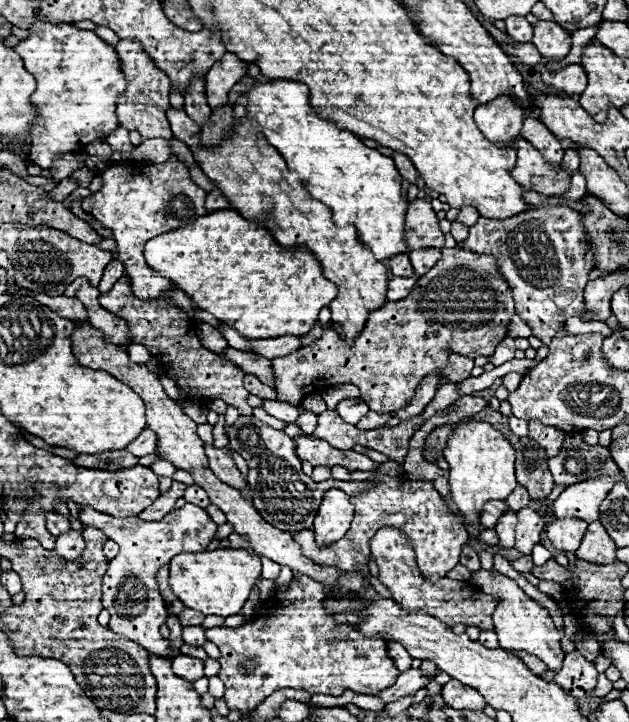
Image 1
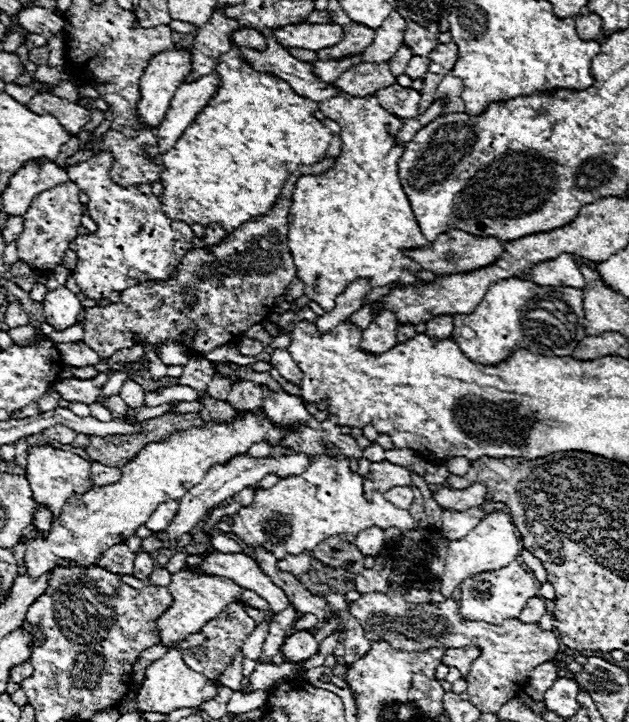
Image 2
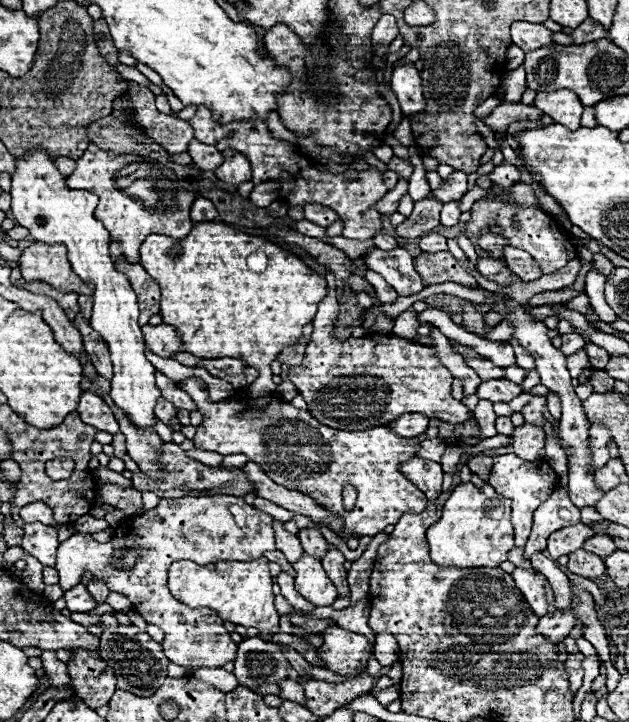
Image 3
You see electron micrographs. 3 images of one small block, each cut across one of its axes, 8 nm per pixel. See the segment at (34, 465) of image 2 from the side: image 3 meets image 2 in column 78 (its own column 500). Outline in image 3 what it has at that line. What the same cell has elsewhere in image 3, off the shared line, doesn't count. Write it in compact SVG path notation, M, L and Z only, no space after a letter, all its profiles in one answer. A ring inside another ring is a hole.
M506 454L506 456L496 456L494 458L494 468L490 474L488 484L502 496L512 500L512 524L516 532L516 546L524 546L530 530L532 530L532 514L534 510L548 500L548 496L554 492L558 482L556 472L546 460L534 460L534 462L524 462L516 454Z

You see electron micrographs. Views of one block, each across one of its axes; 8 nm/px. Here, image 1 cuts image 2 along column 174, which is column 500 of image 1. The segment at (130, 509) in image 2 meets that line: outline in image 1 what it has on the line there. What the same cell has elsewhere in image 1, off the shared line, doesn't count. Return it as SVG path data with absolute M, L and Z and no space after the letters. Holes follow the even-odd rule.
M460 422L448 436L448 444L442 450L450 464L450 496L460 514L470 522L480 522L480 510L488 500L506 500L518 486L514 478L514 448L512 444L484 422Z

